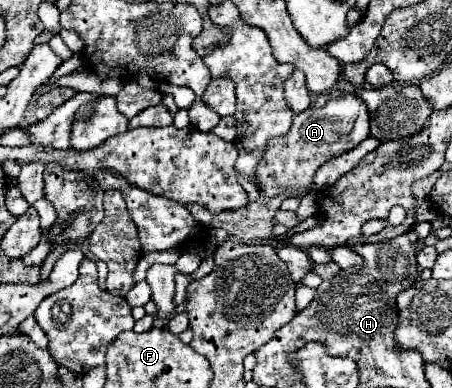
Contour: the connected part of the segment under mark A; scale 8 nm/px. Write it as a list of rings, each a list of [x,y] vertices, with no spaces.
[[[333,89],[323,93],[305,109],[301,115],[295,115],[291,129],[267,141],[263,159],[257,163],[255,181],[265,197],[277,197],[287,189],[307,189],[313,183],[313,175],[317,169],[333,157],[339,157],[353,147],[357,147],[363,139],[369,137],[369,111],[365,101],[353,93]]]

